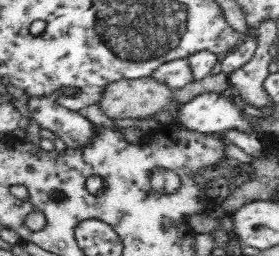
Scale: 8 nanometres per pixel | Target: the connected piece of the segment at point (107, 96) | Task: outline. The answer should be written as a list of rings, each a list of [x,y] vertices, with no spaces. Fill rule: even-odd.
[[[151,76],[134,80],[120,80],[104,88],[100,102],[96,102],[110,118],[146,118],[162,110],[172,101],[174,89]]]

